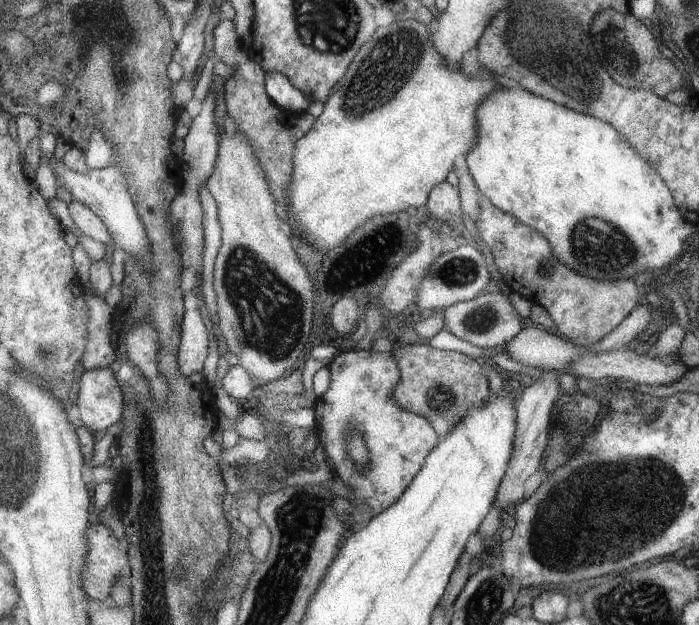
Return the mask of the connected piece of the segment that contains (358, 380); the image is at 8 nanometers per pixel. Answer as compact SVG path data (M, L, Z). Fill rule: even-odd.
M372 348L369 350L345 350L333 358L328 368L331 378L328 390L322 396L317 397L313 406L316 413L315 428L318 442L326 449L332 464L334 464L336 476L342 478L345 484L349 484L356 493L356 499L351 502L354 507L352 516L358 524L362 522L360 524L362 527L368 524L373 516L386 511L404 494L405 488L408 488L415 476L419 474L428 453L434 450L443 436L435 431L435 427L427 417L404 410L395 399L395 388L399 386L402 373L398 361L392 353L381 353ZM348 426L358 431L365 440L369 459L363 471L355 465L354 461L350 460L347 454L345 431Z

